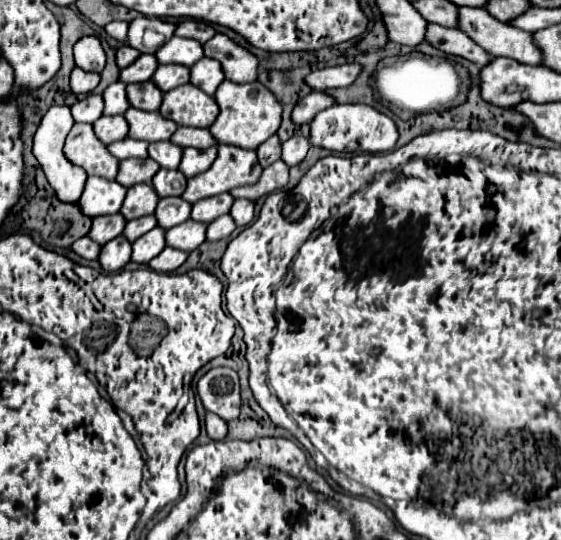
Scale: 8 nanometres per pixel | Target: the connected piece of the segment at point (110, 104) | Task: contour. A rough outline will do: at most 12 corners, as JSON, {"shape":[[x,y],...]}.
{"shape":[[115,82],[103,92],[105,116],[129,108],[125,84]]}

